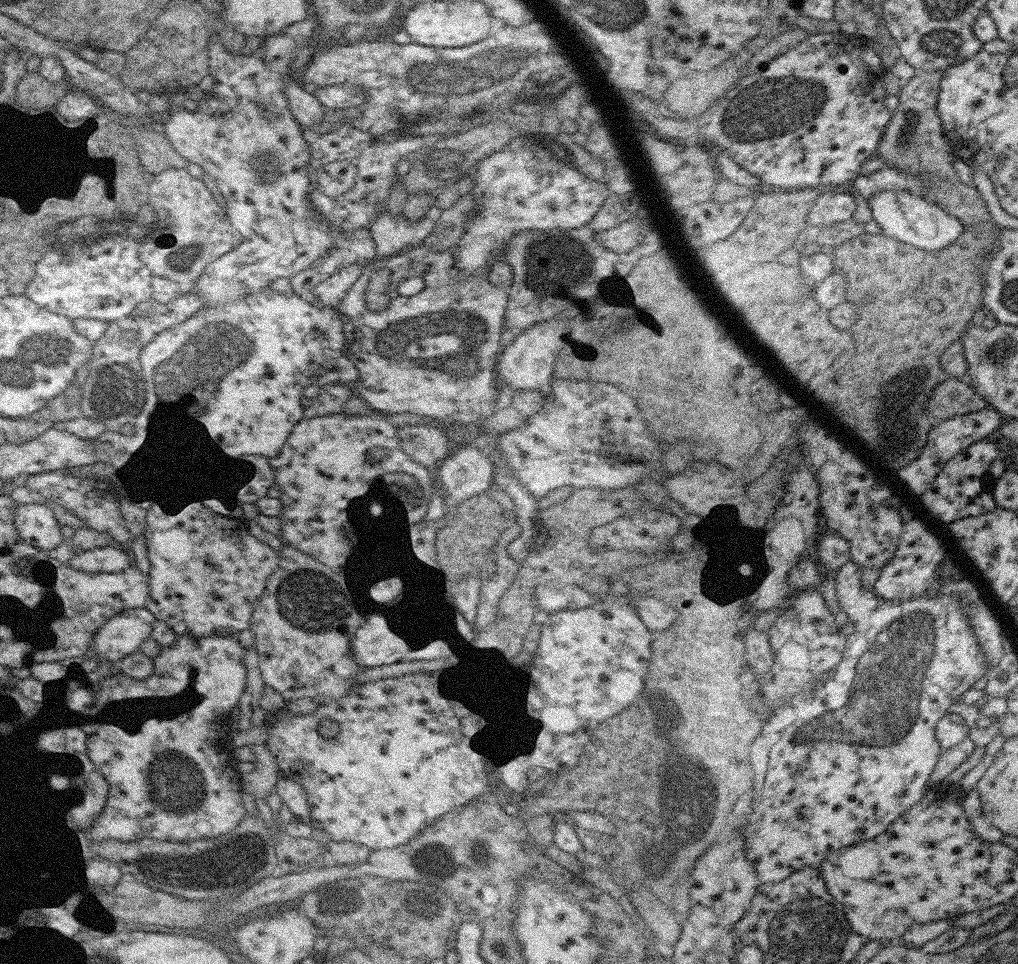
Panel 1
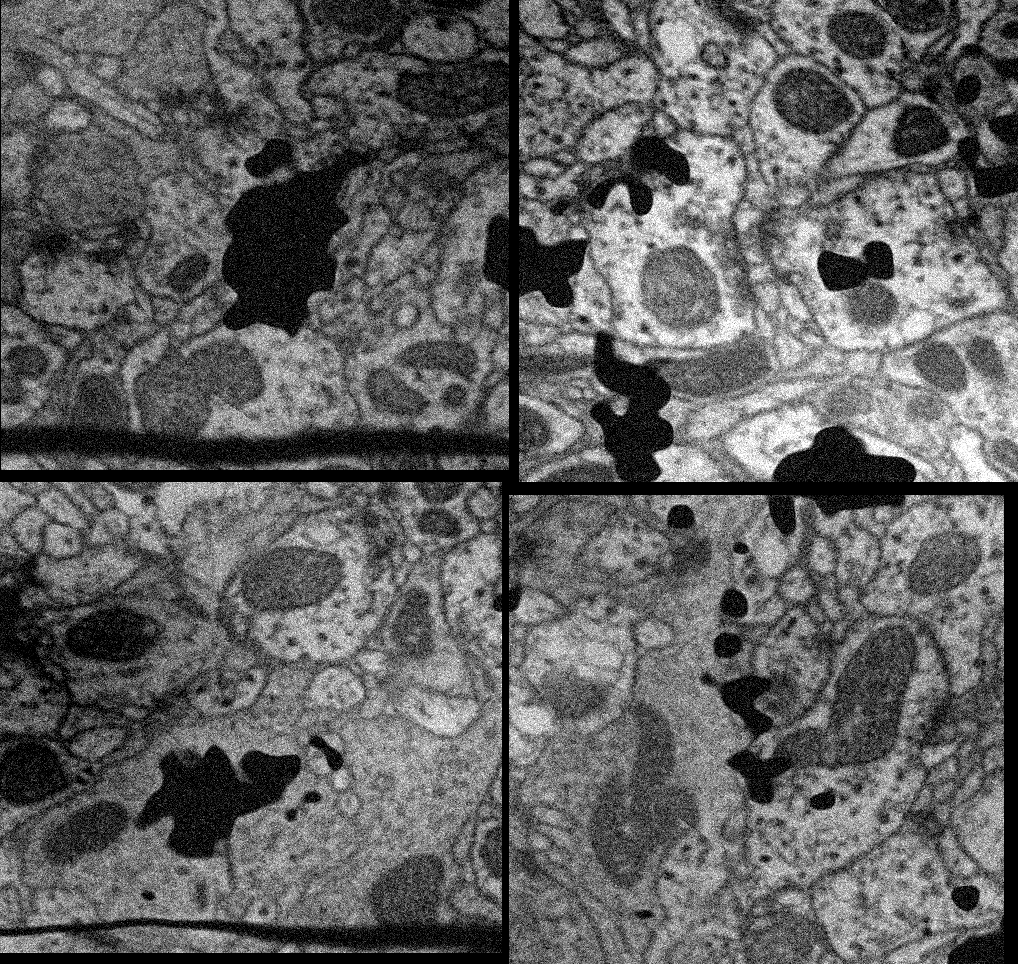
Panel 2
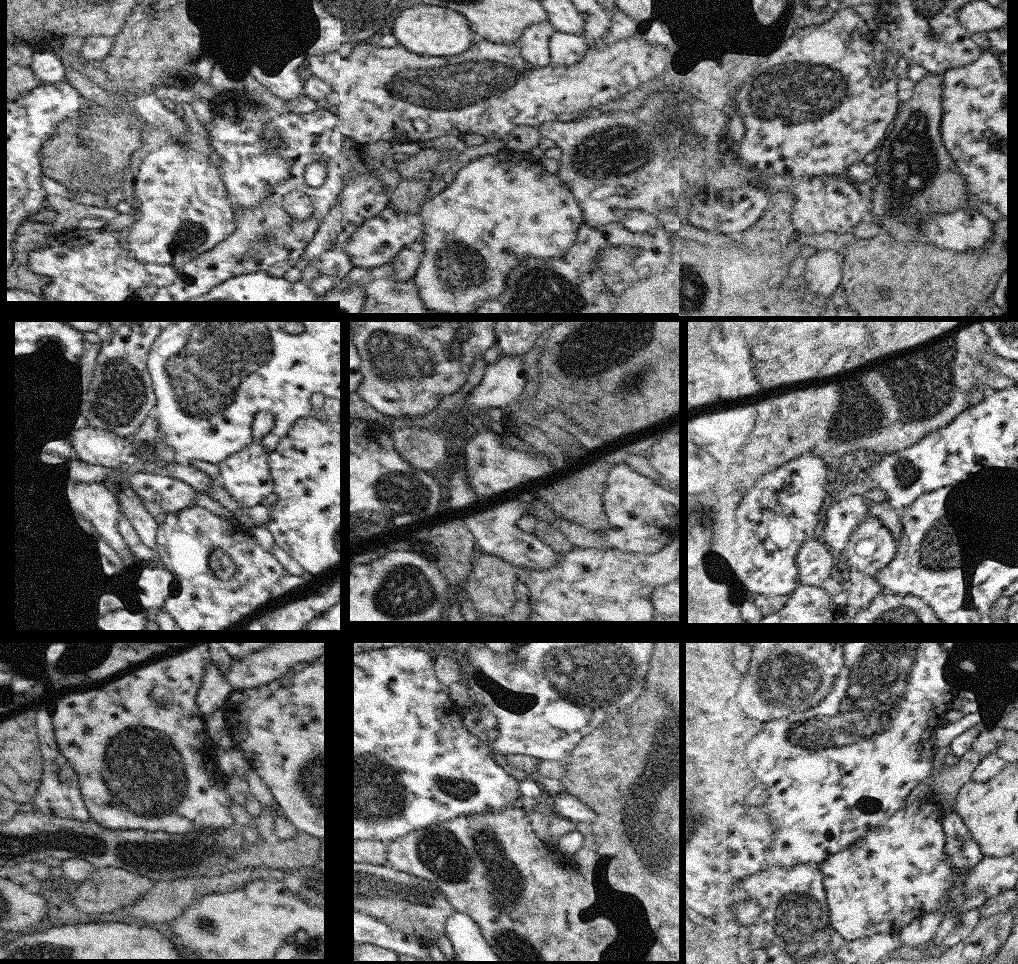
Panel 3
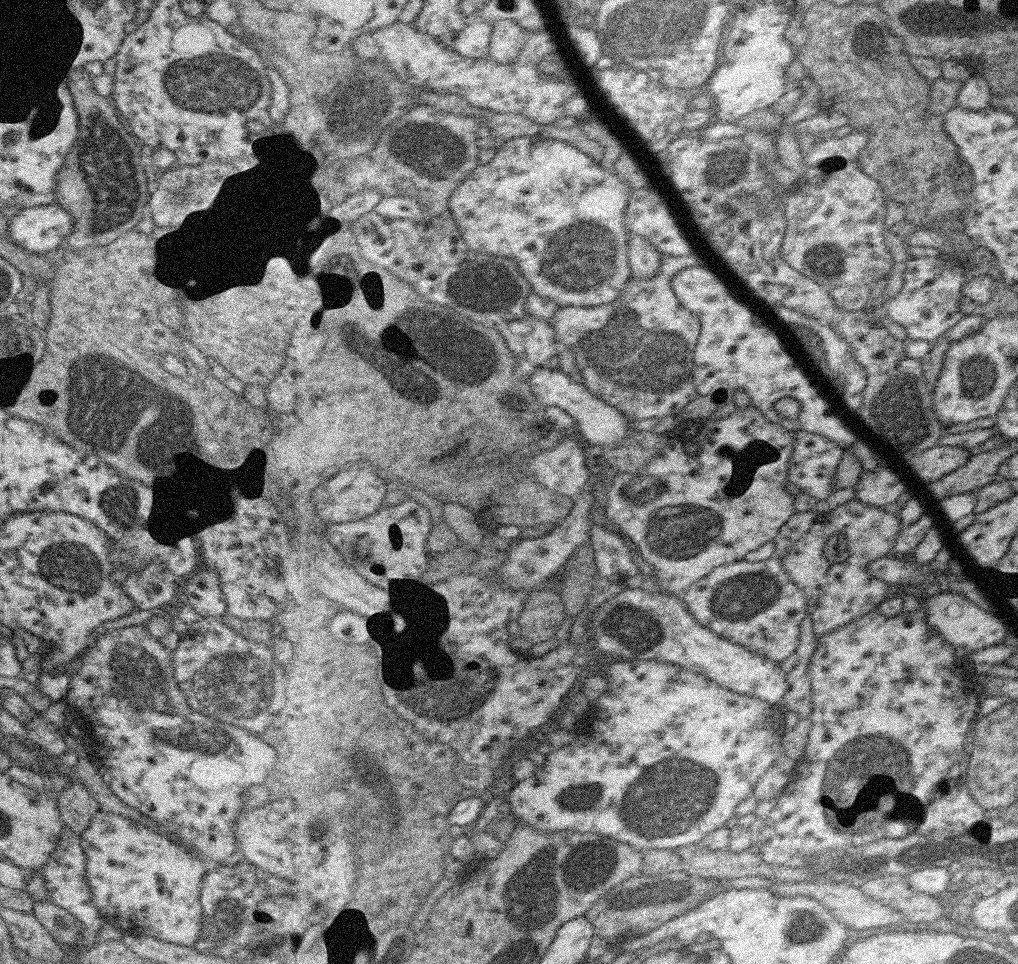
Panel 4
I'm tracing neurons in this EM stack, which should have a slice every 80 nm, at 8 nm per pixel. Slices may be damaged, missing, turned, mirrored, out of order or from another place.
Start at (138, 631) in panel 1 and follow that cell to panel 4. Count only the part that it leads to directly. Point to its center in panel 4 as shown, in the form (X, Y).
(955, 617)

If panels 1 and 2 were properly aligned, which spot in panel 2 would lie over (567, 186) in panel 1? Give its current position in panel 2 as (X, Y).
(35, 692)

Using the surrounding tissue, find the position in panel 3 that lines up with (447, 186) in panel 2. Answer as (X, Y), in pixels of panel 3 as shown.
(441, 177)

